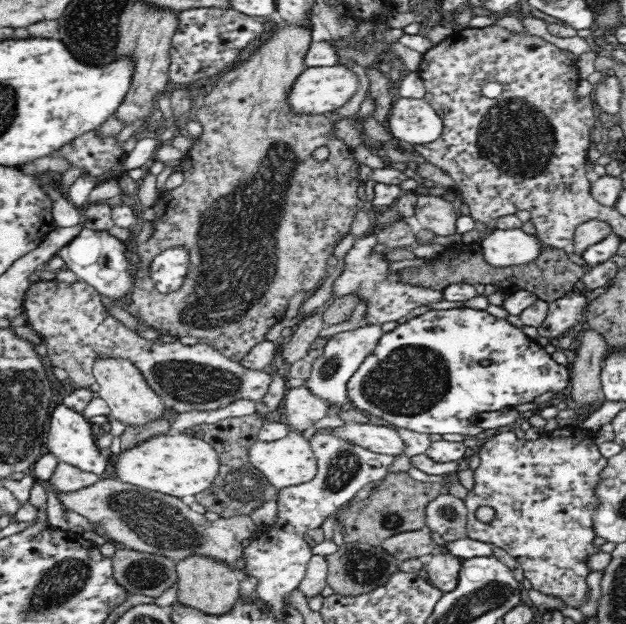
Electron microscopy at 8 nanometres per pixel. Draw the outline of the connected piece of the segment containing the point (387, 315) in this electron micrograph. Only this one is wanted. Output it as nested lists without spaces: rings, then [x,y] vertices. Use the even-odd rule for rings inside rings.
[[[379,230],[370,231],[367,235],[357,239],[354,247],[345,256],[346,267],[341,276],[334,280],[333,298],[340,298],[346,294],[359,294],[361,300],[369,300],[370,310],[366,315],[366,324],[384,324],[384,322],[394,322],[404,318],[412,308],[421,305],[431,305],[444,300],[442,291],[424,289],[422,287],[414,287],[398,281],[398,272],[392,276],[388,276],[388,265],[385,253],[379,255],[370,254],[372,248],[376,246],[376,234]]]

